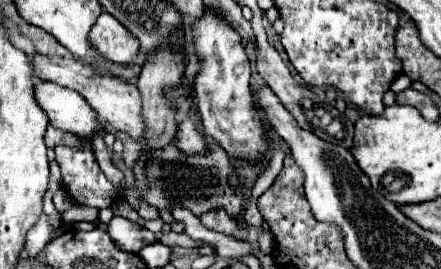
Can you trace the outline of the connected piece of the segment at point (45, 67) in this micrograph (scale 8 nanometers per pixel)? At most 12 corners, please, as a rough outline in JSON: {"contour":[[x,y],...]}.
{"contour":[[80,59],[34,61],[34,75],[78,91],[116,131],[144,145],[134,83]]}

